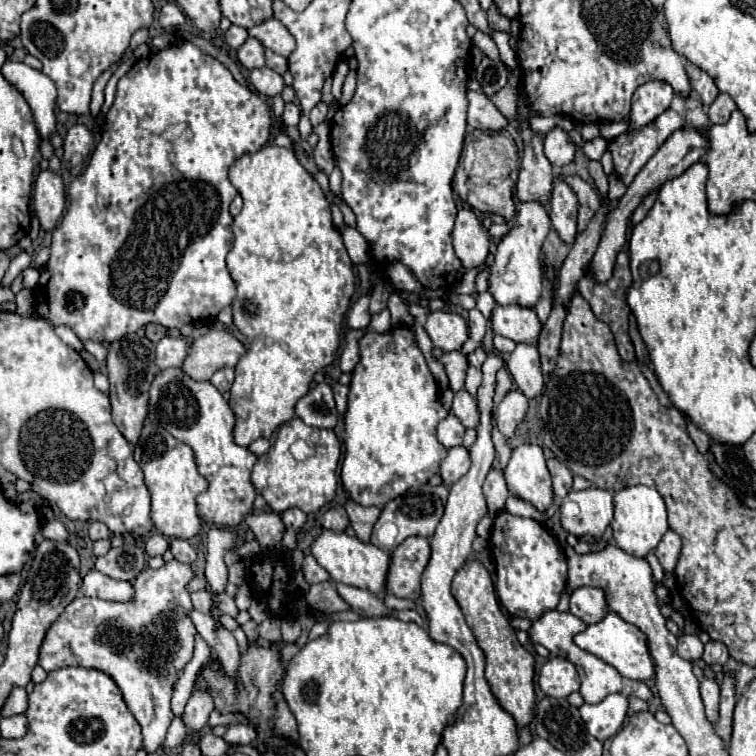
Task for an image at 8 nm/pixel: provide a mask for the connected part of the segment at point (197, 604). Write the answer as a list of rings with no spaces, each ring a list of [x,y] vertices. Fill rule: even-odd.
[[[194,591],[194,593],[192,593],[192,605],[194,605],[194,609],[198,609],[200,613],[210,613],[212,599],[210,599],[208,591]]]

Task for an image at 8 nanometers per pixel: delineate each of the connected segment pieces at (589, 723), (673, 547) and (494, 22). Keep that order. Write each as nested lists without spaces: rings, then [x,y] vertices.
[[[612,693],[596,705],[584,703],[580,707],[580,717],[586,723],[588,733],[594,735],[598,741],[614,737],[622,729],[626,713],[628,713],[628,697],[622,693]]]
[[[668,531],[662,537],[662,541],[658,543],[658,547],[654,549],[654,553],[656,553],[662,569],[672,575],[674,567],[678,563],[678,557],[680,557],[680,537],[674,531]]]
[[[494,5],[488,9],[488,23],[490,23],[490,27],[494,31],[506,31],[506,33],[510,33],[510,19],[502,17],[502,13],[498,13],[498,9]]]

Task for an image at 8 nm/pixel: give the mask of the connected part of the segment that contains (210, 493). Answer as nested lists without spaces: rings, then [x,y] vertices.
[[[166,369],[156,375],[150,387],[150,419],[164,427],[172,437],[192,447],[196,455],[198,473],[208,481],[208,491],[200,493],[198,515],[206,525],[220,529],[238,527],[254,509],[256,489],[250,481],[252,467],[258,457],[248,449],[234,443],[236,417],[218,389],[210,381],[194,381],[182,369]]]

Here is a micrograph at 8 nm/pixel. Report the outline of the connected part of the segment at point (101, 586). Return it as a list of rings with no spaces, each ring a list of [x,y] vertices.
[[[92,569],[82,583],[82,595],[86,597],[98,597],[104,601],[120,601],[128,603],[134,599],[134,587],[128,581],[118,581],[112,577],[106,577],[104,573]]]

